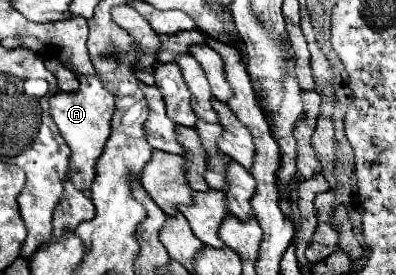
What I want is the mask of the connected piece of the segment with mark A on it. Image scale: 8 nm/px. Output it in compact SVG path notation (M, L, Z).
M81 75L77 93L57 93L49 99L49 115L53 117L61 137L71 149L69 179L83 195L91 197L91 179L95 179L95 159L103 153L103 147L111 135L111 117L115 111L115 97L105 89L97 75Z

